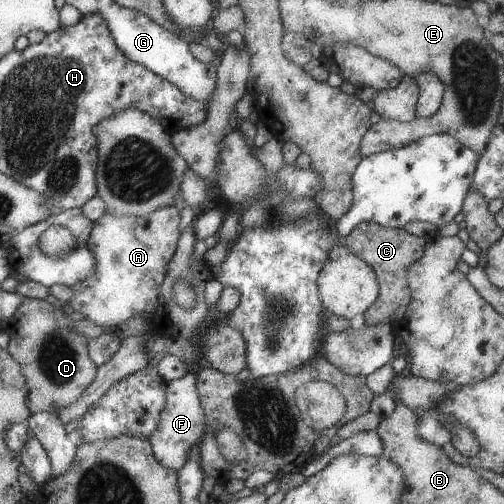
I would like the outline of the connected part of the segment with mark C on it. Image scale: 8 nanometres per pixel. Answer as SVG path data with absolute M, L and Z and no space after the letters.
M363 222L355 226L354 230L343 238L342 241L347 250L373 268L377 276L377 300L366 313L361 315L367 324L383 322L383 324L394 326L406 317L406 310L410 305L410 288L406 280L406 270L422 258L429 240L431 240L429 234L421 237L412 236L402 228L391 229L371 222Z

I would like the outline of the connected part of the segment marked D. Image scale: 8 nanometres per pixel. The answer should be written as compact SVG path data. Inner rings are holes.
M25 297L17 316L19 320L13 320L11 324L15 330L7 350L26 375L31 413L45 410L59 412L65 406L73 406L98 377L98 365L91 359L87 346L89 338L71 332L75 316L67 309L55 308L47 300Z

